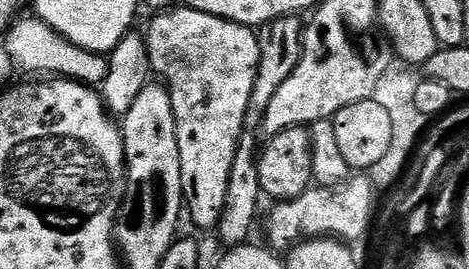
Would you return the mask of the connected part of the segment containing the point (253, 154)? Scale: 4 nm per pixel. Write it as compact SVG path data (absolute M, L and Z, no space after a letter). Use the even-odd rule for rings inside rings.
M299 17L279 18L270 24L259 27L260 40L260 75L256 77L254 92L250 96L250 104L246 108L245 132L240 137L240 143L234 156L234 164L230 168L230 180L226 188L226 204L222 208L220 223L215 228L215 233L220 234L220 242L224 248L243 246L249 241L252 234L252 225L260 214L260 198L262 191L258 180L258 142L252 135L260 130L262 120L266 116L266 108L270 108L270 100L274 100L274 94L282 84L294 72L294 68L300 59L300 39L302 37L302 22Z

